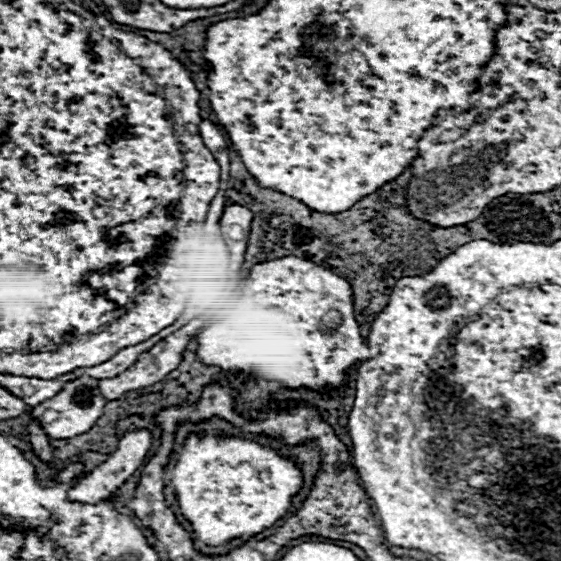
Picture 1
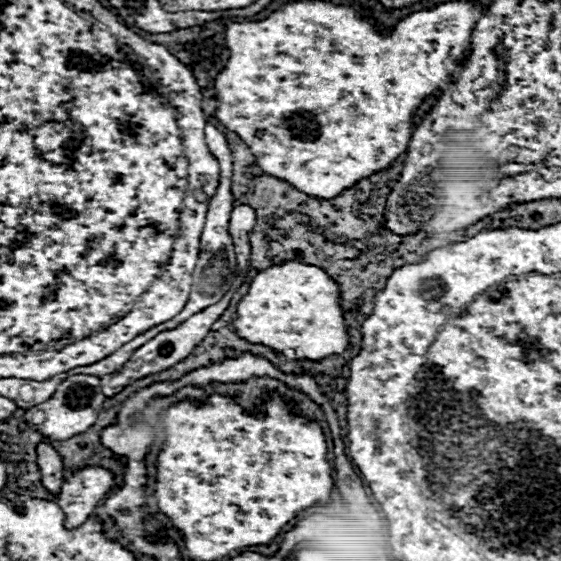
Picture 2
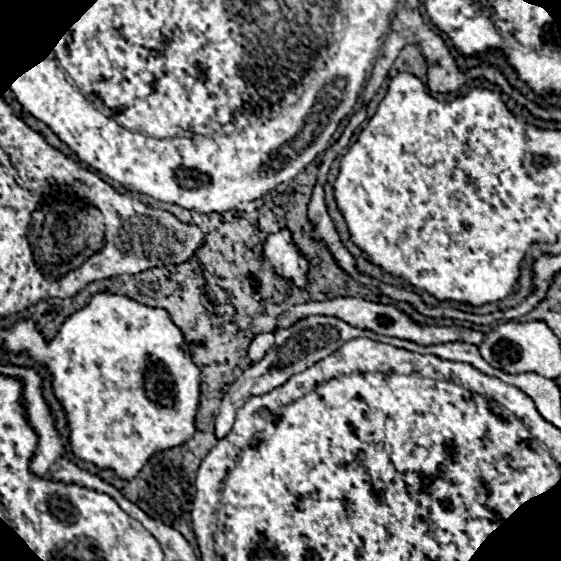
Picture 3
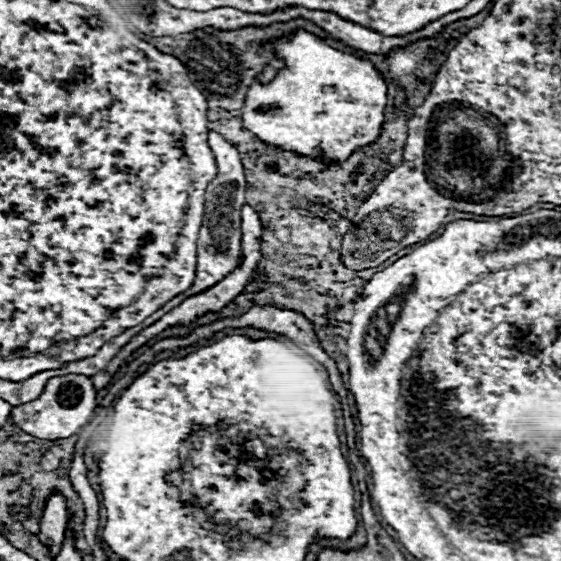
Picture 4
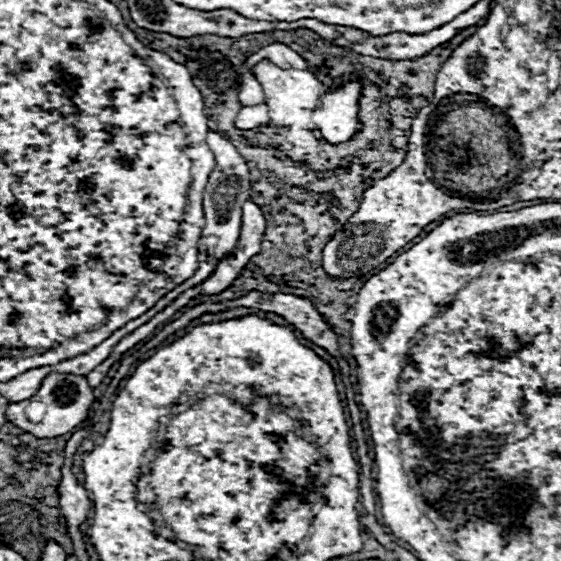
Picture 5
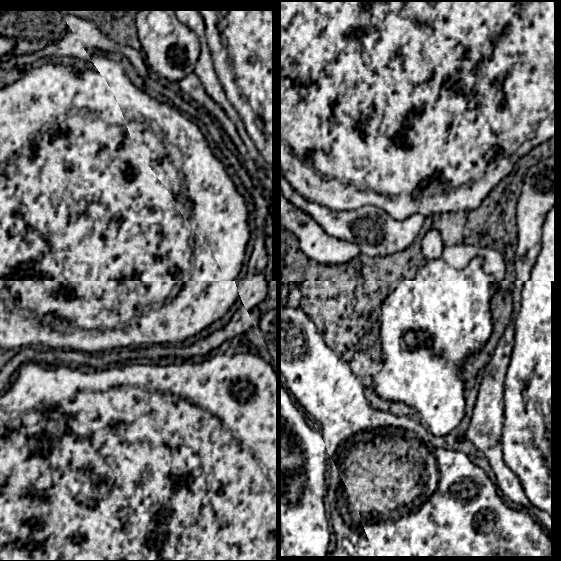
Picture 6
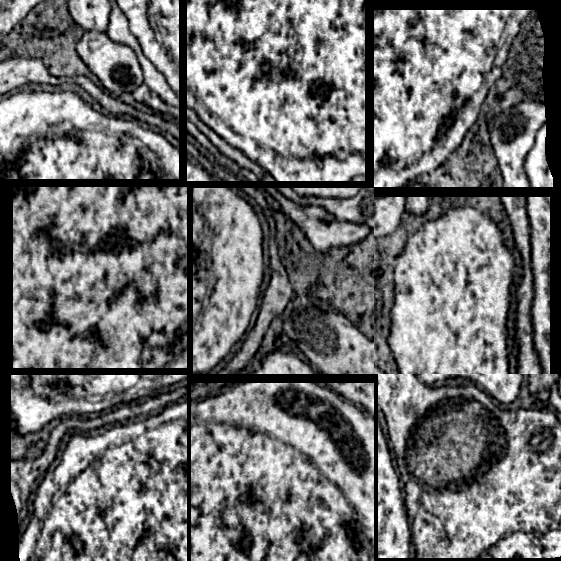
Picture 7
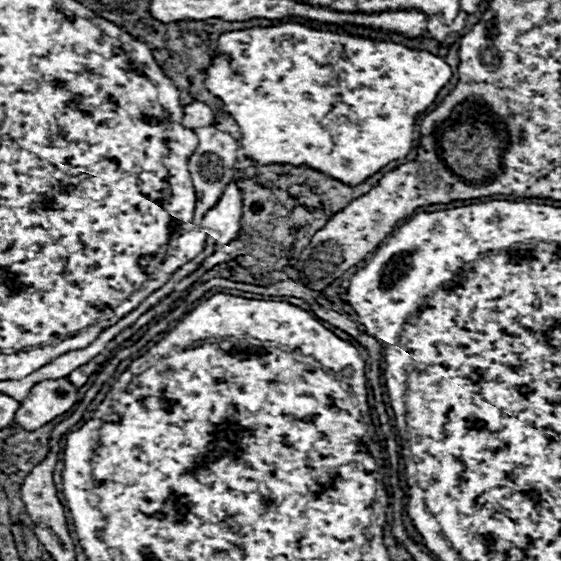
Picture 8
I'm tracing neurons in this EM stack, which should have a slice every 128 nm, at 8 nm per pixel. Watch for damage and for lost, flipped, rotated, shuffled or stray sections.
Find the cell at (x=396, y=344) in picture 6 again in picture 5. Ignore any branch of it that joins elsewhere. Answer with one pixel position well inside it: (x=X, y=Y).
(x=291, y=95)

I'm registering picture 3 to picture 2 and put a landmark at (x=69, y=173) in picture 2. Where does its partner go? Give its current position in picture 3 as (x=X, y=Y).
(x=349, y=508)

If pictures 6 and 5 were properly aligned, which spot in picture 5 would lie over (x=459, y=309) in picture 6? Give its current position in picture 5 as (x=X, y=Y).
(x=303, y=84)

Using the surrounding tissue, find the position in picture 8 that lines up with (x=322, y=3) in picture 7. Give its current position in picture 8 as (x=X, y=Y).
(x=33, y=184)

